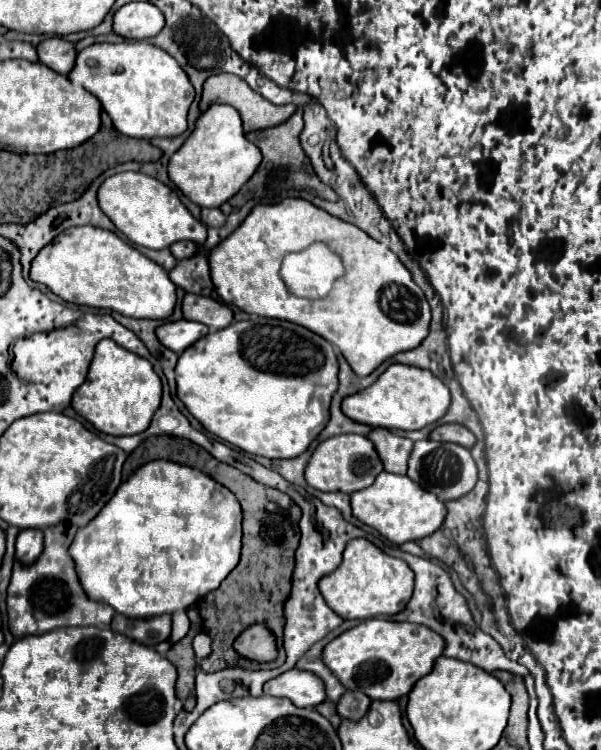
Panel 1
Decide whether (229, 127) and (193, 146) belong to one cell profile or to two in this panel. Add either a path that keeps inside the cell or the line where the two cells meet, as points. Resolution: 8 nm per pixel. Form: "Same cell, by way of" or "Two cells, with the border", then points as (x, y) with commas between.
Same cell, by way of (211, 138)

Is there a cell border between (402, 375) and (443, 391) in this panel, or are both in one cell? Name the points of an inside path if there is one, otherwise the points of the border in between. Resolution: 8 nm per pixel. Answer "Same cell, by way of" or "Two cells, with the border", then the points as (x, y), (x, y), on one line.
Same cell, by way of (418, 378), (428, 387)

